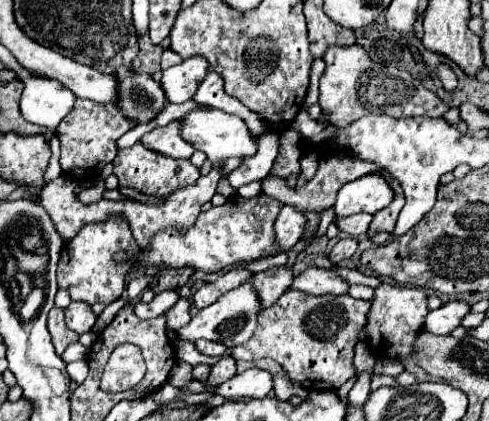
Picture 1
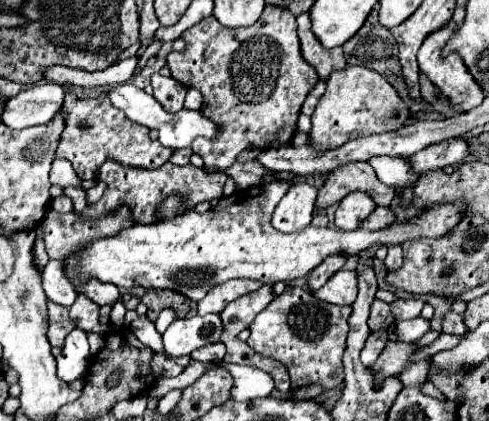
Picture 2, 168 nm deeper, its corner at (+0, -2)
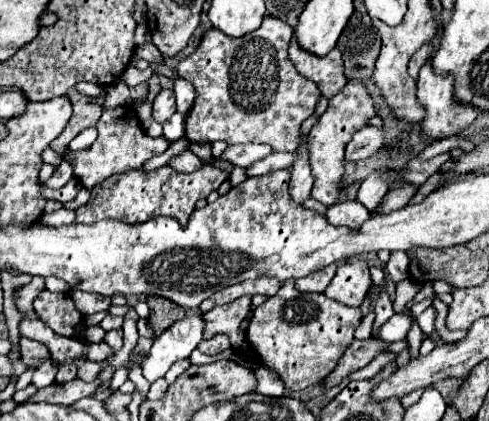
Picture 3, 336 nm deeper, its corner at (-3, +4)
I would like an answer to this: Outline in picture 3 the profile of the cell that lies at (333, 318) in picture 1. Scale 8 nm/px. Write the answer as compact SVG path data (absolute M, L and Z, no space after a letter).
M286 281L274 297L268 297L260 307L254 309L250 325L246 329L246 339L250 341L250 347L254 347L254 351L260 355L262 365L270 371L276 371L288 391L300 391L320 383L336 367L344 349L354 341L354 331L360 321L362 311L358 307L354 309L338 301L326 299L322 293L300 293L294 287L294 281Z

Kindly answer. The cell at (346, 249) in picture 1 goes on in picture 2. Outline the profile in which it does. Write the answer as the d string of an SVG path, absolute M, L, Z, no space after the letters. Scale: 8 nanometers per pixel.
M331 255L331 257L327 257L319 267L313 269L313 273L311 273L311 277L309 277L309 287L311 287L311 291L323 287L323 283L327 283L327 279L329 279L333 273L337 273L343 265L345 265L345 255Z

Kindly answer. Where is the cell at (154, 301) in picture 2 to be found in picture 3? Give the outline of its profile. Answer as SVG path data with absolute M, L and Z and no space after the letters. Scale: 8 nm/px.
M150 295L146 299L148 307L150 307L150 315L148 315L148 323L150 327L154 329L156 337L160 333L164 333L174 321L180 321L184 317L184 309L164 297L156 297L156 295Z

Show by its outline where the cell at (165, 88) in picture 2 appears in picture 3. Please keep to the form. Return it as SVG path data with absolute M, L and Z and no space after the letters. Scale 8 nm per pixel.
M162 89L156 99L154 99L154 105L152 105L152 115L158 123L164 123L168 121L174 113L176 113L176 97L174 97L174 91L172 89Z

